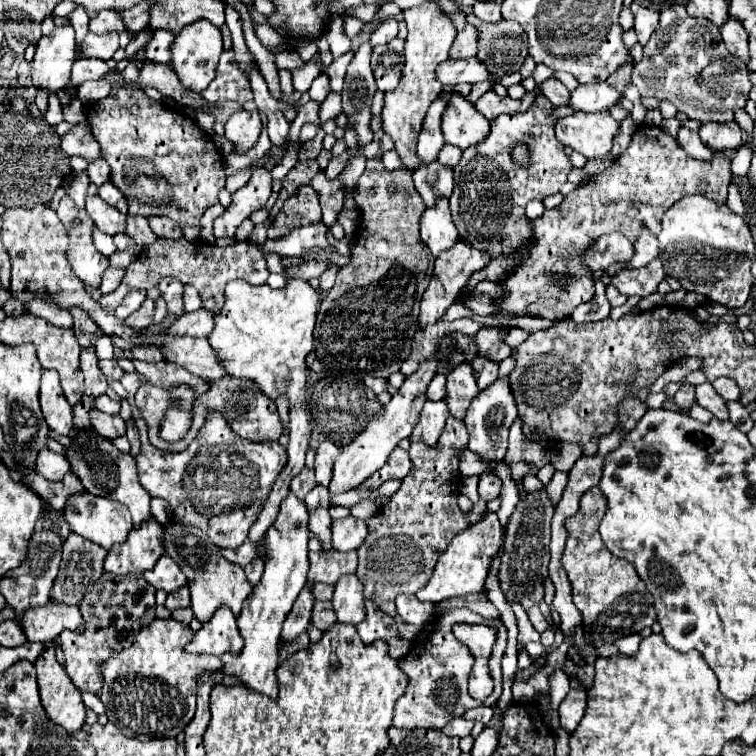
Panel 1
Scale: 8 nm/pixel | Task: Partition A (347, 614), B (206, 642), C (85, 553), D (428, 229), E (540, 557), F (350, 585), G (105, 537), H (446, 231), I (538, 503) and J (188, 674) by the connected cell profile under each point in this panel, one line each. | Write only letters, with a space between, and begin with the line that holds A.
A F
B
C
D H
E I
G
J

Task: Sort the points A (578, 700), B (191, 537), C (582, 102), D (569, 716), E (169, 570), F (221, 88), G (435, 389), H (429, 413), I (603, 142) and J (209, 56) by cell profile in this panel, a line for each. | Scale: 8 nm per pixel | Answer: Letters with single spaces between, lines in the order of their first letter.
A D
B
C
E
F
G
H
I
J

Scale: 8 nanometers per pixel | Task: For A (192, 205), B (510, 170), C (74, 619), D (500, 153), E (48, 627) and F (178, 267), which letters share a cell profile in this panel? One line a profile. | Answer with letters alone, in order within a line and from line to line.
A
B D
C E
F

